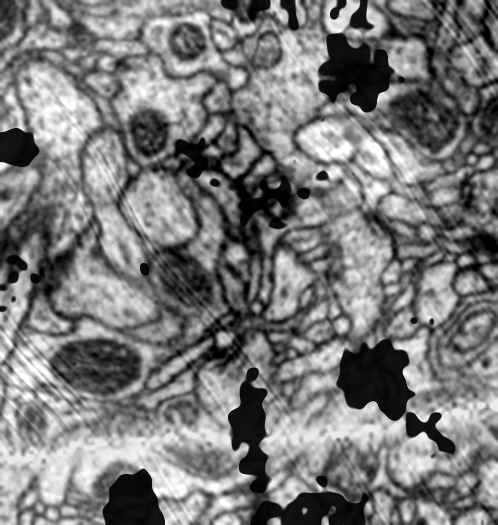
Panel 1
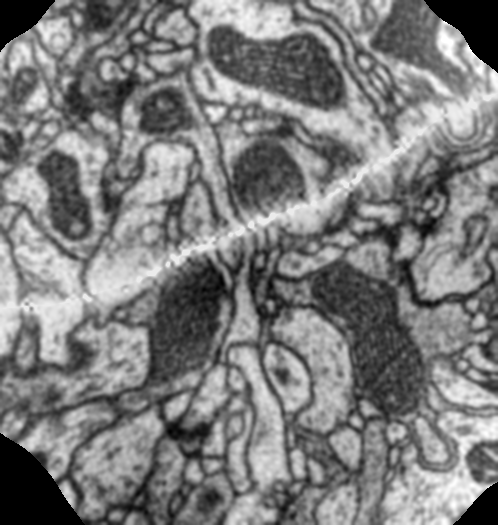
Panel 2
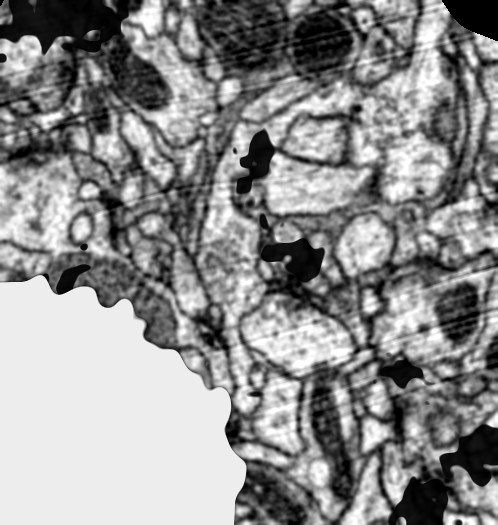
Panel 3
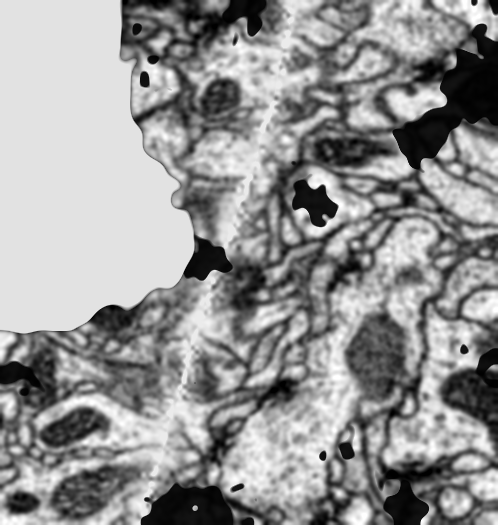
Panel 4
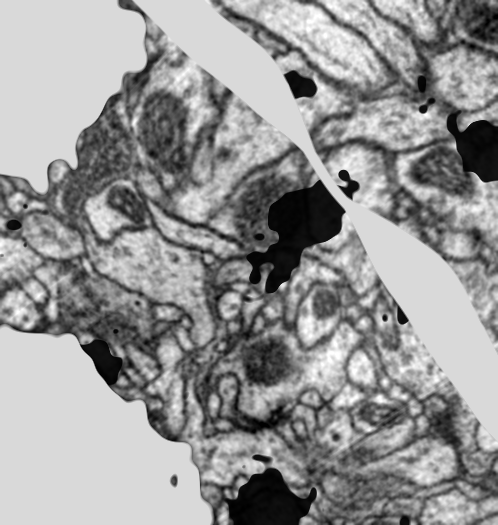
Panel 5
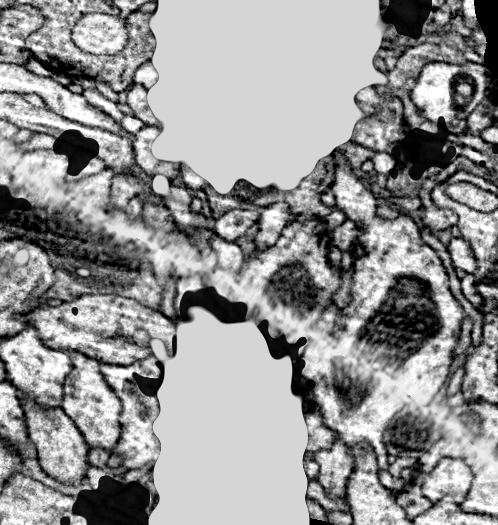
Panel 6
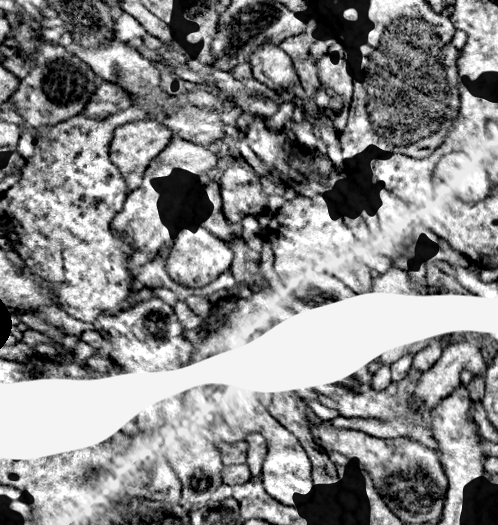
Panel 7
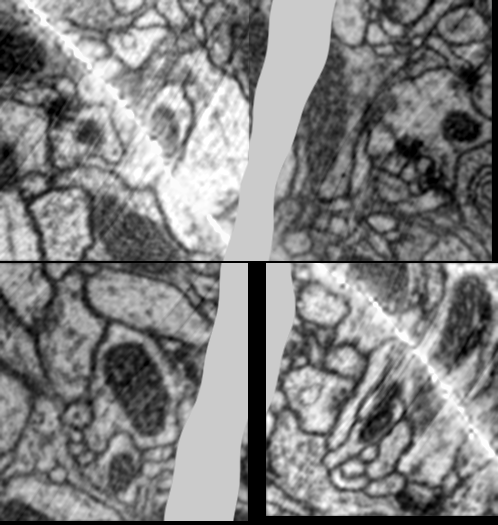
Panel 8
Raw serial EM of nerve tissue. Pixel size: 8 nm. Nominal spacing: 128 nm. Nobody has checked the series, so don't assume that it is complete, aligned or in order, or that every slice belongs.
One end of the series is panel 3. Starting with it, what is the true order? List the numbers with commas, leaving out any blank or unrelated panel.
3, 7, 4, 1, 5, 8, 2, 6

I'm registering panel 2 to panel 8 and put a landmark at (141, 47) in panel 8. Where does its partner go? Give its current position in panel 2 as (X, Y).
(314, 466)

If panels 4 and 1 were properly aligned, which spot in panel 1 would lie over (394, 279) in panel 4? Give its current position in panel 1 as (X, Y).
(360, 316)

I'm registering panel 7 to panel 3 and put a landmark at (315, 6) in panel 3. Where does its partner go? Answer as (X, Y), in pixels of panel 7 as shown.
(38, 54)

